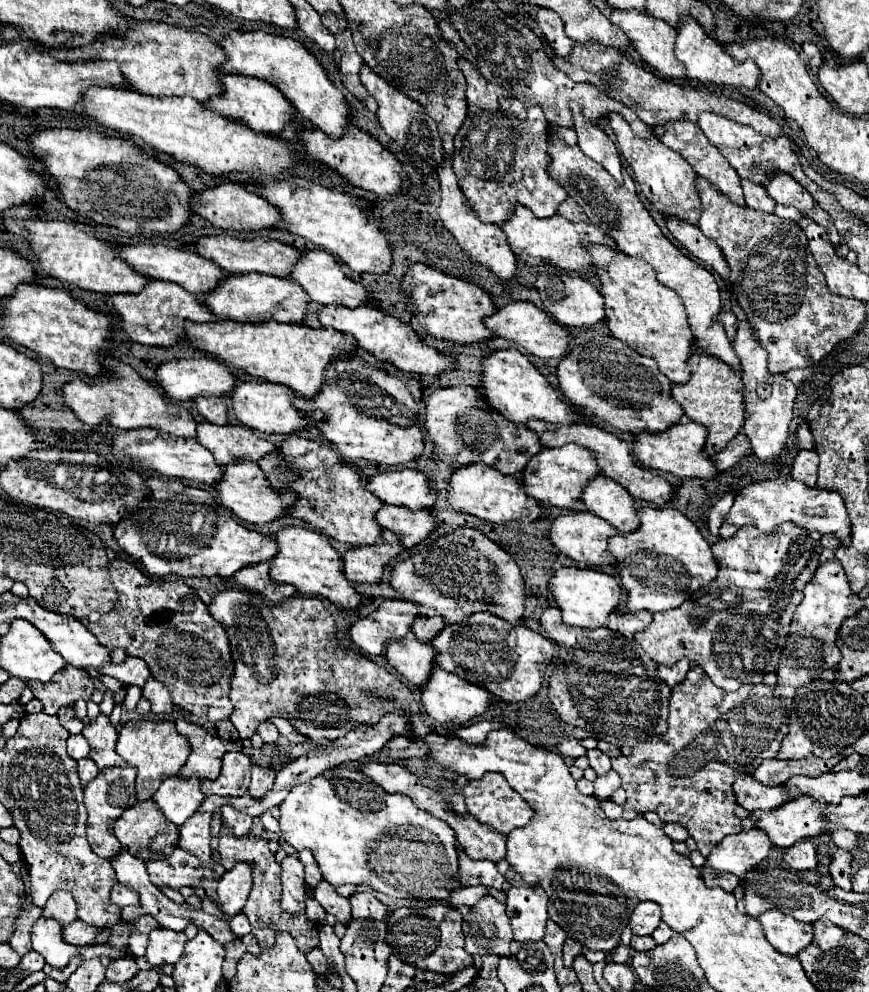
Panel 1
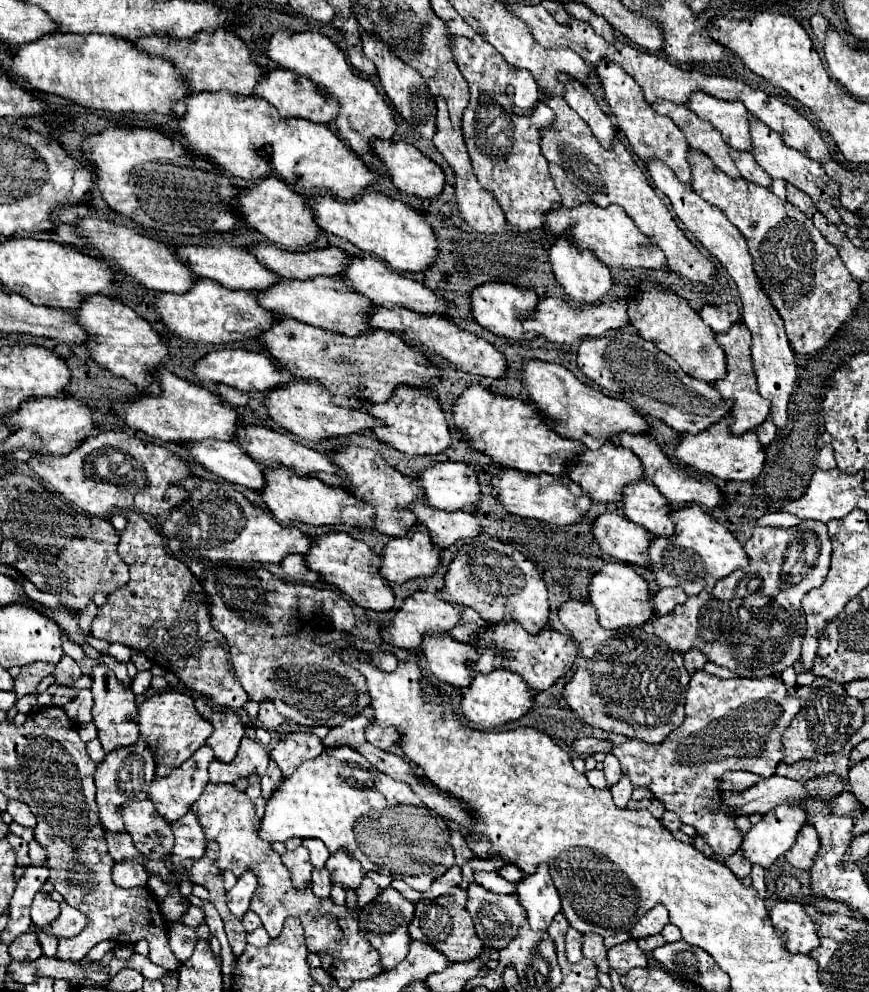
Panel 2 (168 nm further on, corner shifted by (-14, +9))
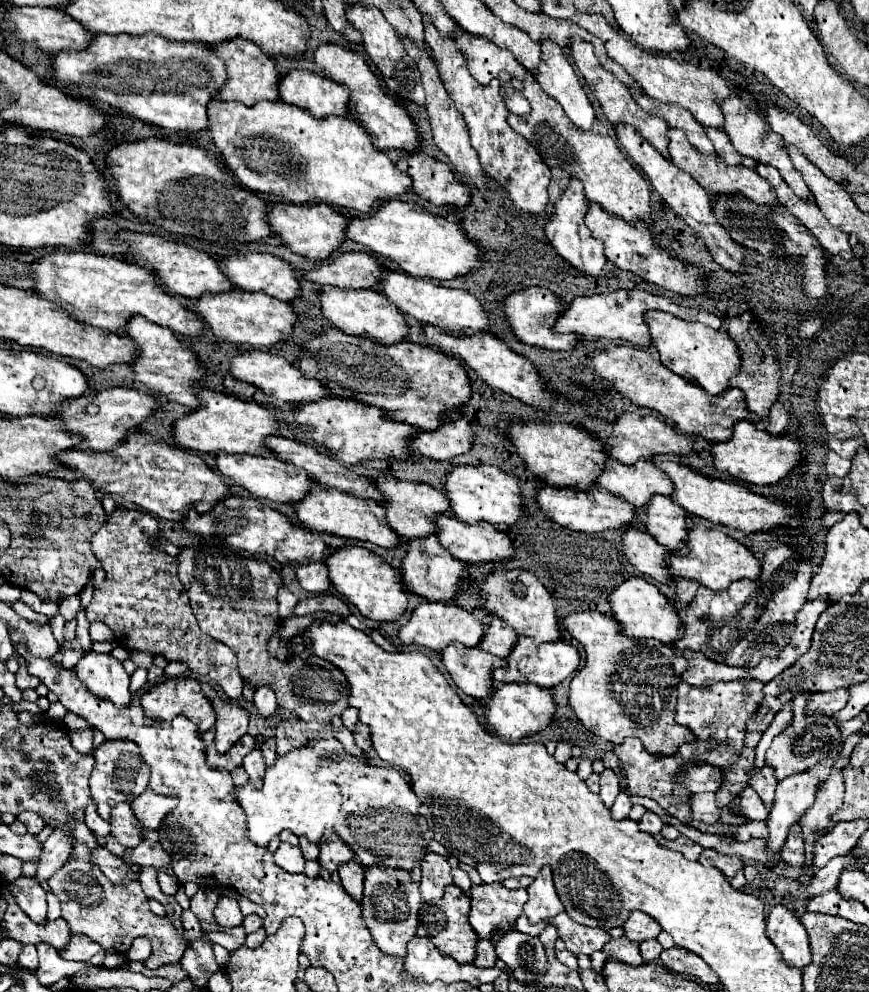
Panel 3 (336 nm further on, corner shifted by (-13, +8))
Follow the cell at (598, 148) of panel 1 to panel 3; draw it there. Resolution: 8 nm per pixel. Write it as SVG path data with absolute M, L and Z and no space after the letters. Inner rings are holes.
M541 43L543 59L535 71L543 91L551 95L565 109L567 117L583 131L589 131L595 123L595 111L583 91L583 85L567 61L563 49L555 43Z

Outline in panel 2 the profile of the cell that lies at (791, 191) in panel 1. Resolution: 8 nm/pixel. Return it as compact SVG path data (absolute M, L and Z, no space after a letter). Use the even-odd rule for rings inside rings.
M752 114L748 116L750 120L750 138L752 138L752 154L754 154L754 160L768 172L770 178L780 178L780 180L786 180L788 184L794 184L798 190L806 192L814 206L834 224L840 224L840 214L838 210L834 208L834 202L840 200L840 186L826 176L826 172L822 170L822 166L818 166L814 160L810 158L804 158L804 154L788 148L782 140L780 140L780 134L776 134L772 128L768 128L764 122L756 120Z

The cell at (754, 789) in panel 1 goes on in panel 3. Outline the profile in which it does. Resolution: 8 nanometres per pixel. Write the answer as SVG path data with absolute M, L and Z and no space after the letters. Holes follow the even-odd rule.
M693 765L679 777L679 781L691 793L719 791L723 785L723 771L719 767L711 767L711 765Z

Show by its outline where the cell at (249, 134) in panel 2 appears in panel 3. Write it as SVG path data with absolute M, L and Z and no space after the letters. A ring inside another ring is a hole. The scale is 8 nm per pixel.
M211 99L207 103L209 131L213 135L213 145L223 155L227 167L251 191L265 191L291 203L327 203L331 207L345 207L359 213L369 213L375 201L387 201L393 195L405 193L411 187L409 175L403 175L395 163L381 151L375 151L371 137L347 117L313 117L307 109L289 105L283 101L261 101L253 107L245 107L235 101Z

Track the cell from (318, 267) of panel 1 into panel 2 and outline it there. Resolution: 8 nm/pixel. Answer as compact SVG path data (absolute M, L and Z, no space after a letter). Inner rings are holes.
M352 258L348 264L348 270L342 278L348 286L358 290L362 296L370 298L376 306L384 306L384 308L400 306L400 308L408 308L408 310L414 310L414 312L420 312L426 316L430 316L430 314L444 316L448 312L448 302L442 296L434 294L424 284L390 270L382 260L376 260L376 258Z

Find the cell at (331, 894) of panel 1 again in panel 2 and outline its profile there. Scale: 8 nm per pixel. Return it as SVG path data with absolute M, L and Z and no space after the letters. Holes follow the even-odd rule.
M338 850L336 854L332 854L326 862L326 868L328 868L332 880L342 884L342 888L354 890L364 876L360 862L356 862L356 858L352 858L346 850Z

